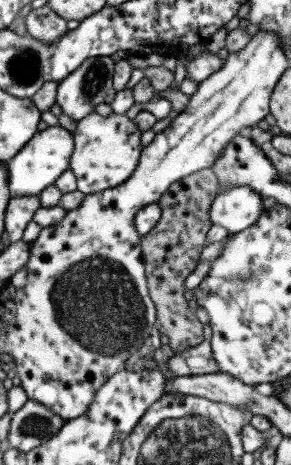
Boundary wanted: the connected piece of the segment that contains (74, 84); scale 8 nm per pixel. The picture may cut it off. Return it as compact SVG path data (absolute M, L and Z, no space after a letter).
M111 56L86 59L74 73L57 85L56 104L69 119L80 121L104 103L113 87L115 62Z

